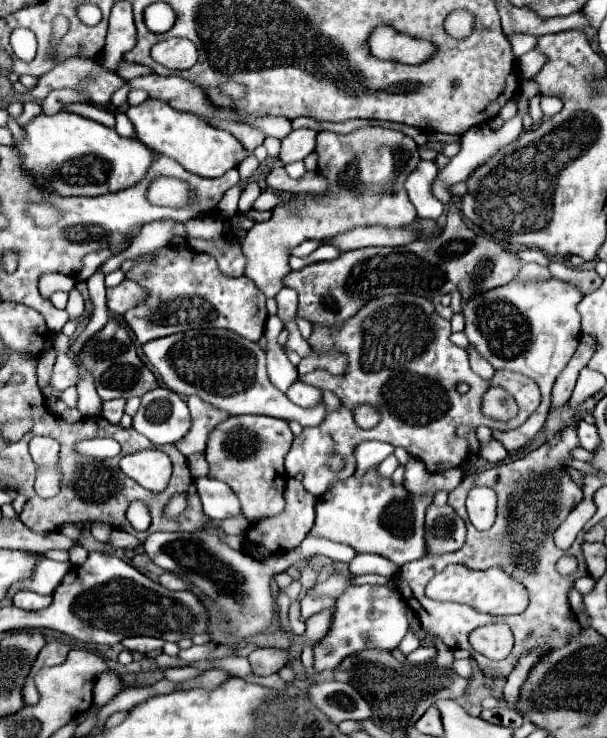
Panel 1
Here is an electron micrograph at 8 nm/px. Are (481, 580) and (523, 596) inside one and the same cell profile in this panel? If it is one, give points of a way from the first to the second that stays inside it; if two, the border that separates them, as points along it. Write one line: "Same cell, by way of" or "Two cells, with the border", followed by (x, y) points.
Same cell, by way of (502, 585)

